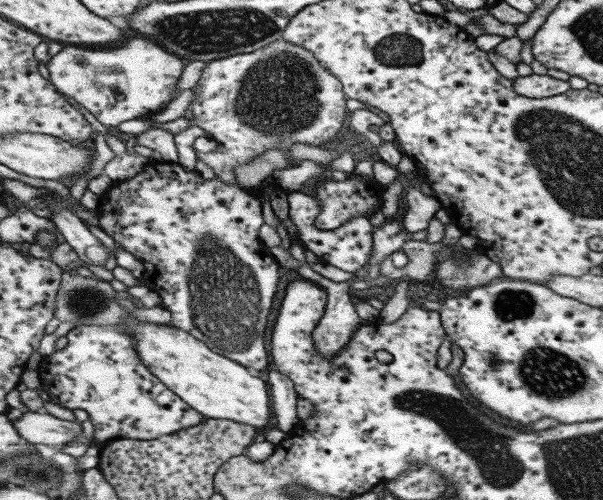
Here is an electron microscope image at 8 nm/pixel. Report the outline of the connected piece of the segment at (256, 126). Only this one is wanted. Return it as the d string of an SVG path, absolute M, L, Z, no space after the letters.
M282 38L248 54L207 62L192 89L197 92L188 117L217 143L213 152L197 150L197 160L209 165L219 181L237 187L241 187L233 174L237 165L245 165L265 151L279 149L297 167L299 163L289 152L293 143L325 147L337 139L343 121L348 119L339 79L311 51Z

